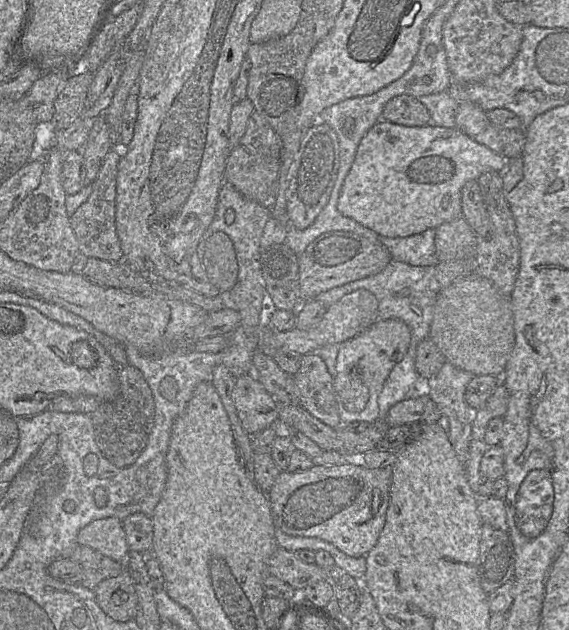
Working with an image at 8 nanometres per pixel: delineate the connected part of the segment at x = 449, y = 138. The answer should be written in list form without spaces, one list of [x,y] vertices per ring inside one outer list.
[[[380,119],[361,139],[337,204],[338,211],[373,230],[395,238],[419,234],[462,217],[461,191],[469,180],[489,171],[502,172],[508,159],[477,143],[458,128],[433,125],[408,127]]]

